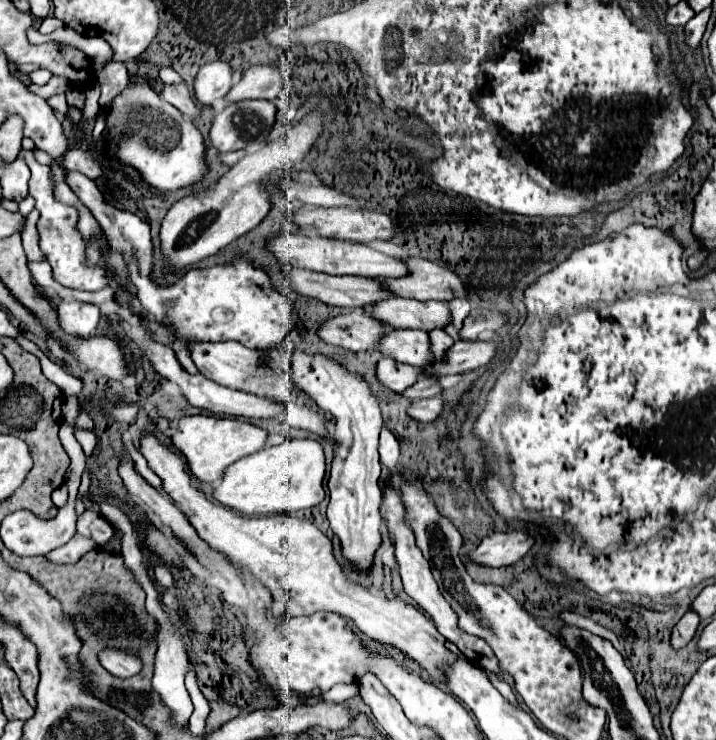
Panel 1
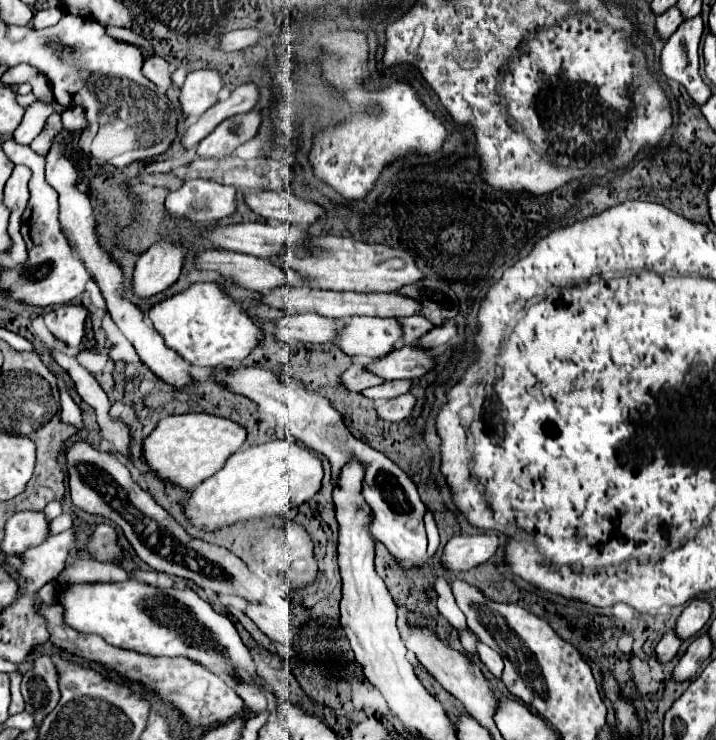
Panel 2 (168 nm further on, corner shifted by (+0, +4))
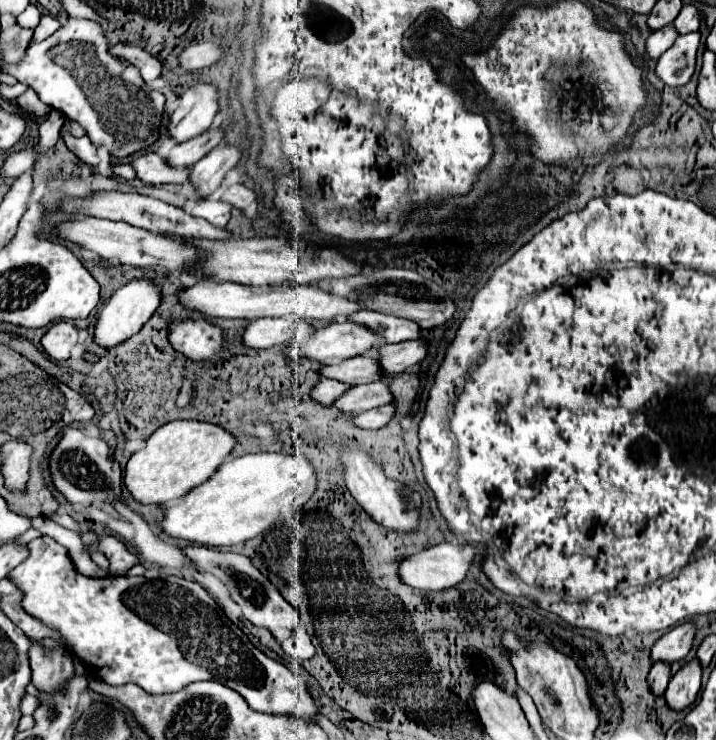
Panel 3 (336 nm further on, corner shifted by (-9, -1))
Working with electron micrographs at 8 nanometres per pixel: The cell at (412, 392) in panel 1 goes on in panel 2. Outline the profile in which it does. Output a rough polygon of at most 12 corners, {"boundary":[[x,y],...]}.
{"boundary":[[392,380],[366,388],[362,396],[388,400],[410,390],[410,380]]}

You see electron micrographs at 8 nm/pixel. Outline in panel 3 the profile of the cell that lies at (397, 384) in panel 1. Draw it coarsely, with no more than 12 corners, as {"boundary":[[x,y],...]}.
{"boundary":[[321,379],[311,391],[313,399],[321,405],[333,403],[341,391],[351,385]]}

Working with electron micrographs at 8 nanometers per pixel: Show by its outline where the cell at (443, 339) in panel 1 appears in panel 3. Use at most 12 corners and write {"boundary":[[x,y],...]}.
{"boundary":[[361,311],[349,317],[367,325],[387,343],[419,339],[421,327],[409,319]]}

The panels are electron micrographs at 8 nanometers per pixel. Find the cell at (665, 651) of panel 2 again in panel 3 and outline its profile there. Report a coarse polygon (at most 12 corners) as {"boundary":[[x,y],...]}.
{"boundary":[[653,663],[649,683],[655,695],[665,693],[671,663]]}

